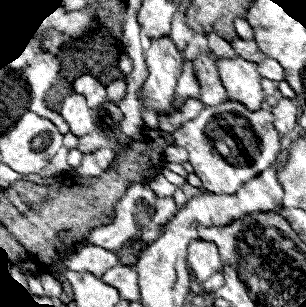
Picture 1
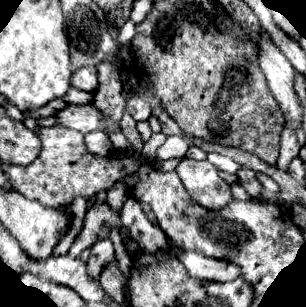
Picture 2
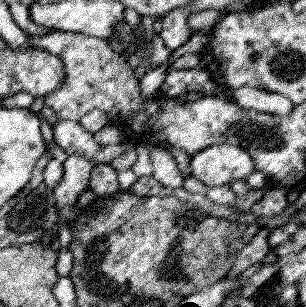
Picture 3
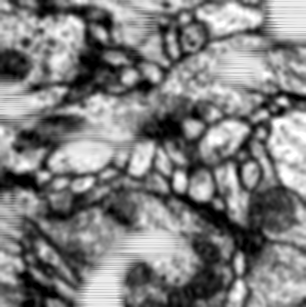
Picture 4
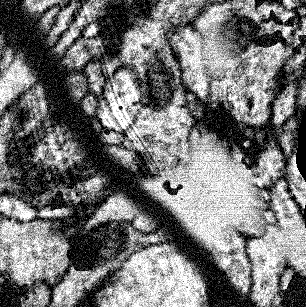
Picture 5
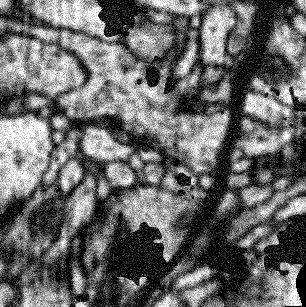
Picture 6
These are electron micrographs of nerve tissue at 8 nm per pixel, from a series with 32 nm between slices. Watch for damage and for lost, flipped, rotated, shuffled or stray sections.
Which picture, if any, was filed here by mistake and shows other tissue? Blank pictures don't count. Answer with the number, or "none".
1

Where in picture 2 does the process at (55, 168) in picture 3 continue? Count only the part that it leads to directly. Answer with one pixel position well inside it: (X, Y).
(85, 79)

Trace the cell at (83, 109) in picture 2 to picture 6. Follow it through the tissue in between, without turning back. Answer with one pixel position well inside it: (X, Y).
(100, 147)

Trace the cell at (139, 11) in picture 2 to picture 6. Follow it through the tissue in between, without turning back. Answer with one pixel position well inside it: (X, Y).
(76, 274)

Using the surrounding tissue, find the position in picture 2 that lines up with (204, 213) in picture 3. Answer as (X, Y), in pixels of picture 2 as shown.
(223, 142)

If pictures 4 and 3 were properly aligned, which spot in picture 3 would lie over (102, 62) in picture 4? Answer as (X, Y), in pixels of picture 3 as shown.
(201, 66)

